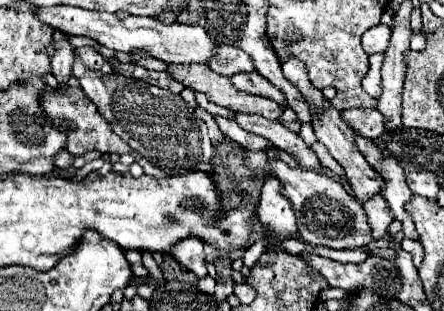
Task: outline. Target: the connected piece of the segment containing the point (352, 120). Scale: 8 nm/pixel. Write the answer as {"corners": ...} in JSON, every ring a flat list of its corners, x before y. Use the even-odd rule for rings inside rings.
{"corners":[[352,108,342,112,342,118,346,120,346,124,362,134,366,134,366,138,380,138,384,132,384,122,382,116,378,114,378,110,366,110,366,108]]}

